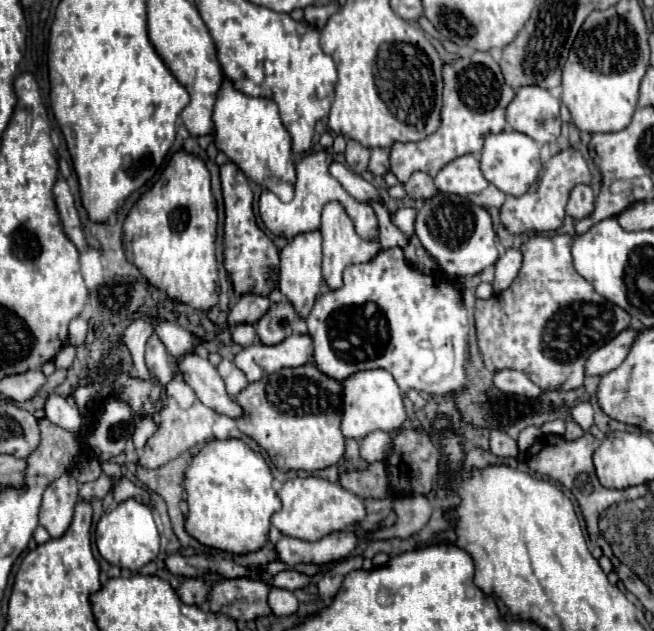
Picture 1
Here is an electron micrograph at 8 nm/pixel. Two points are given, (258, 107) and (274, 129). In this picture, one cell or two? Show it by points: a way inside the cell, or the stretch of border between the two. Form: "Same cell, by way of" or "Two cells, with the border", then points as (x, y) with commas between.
Same cell, by way of (268, 120)

